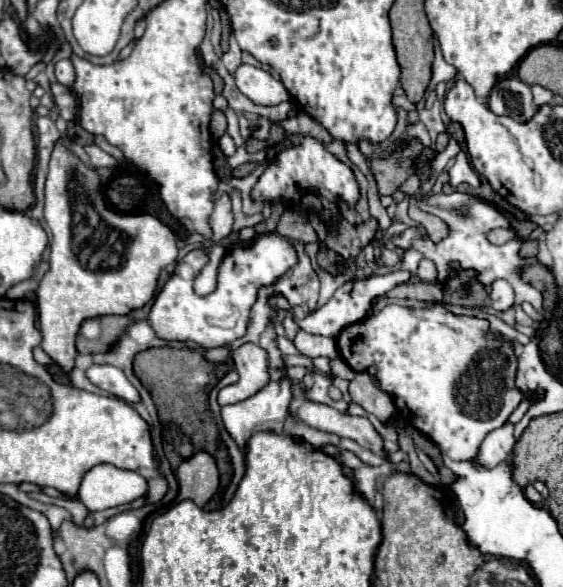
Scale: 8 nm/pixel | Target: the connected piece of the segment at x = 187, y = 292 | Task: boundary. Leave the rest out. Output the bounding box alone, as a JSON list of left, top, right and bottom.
[151,235,297,349]

